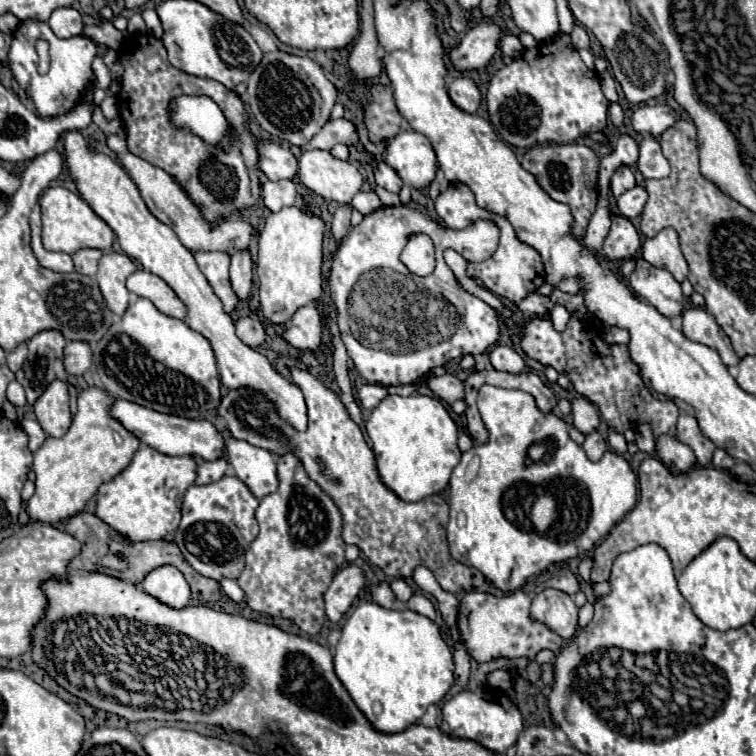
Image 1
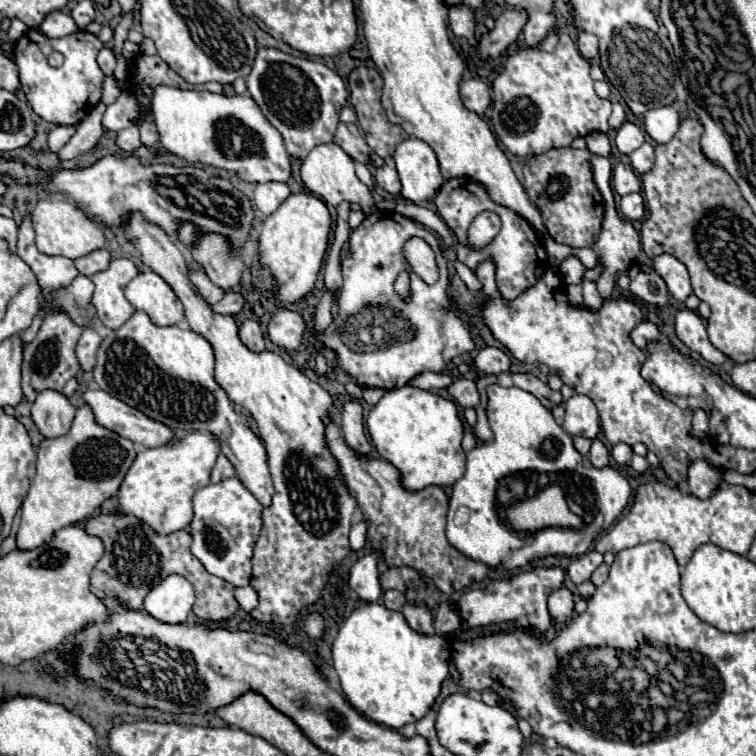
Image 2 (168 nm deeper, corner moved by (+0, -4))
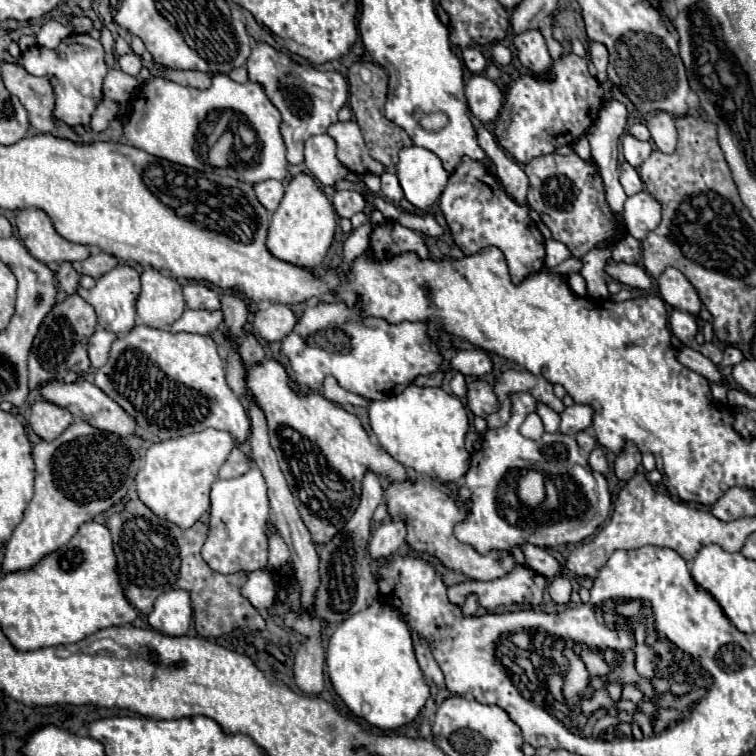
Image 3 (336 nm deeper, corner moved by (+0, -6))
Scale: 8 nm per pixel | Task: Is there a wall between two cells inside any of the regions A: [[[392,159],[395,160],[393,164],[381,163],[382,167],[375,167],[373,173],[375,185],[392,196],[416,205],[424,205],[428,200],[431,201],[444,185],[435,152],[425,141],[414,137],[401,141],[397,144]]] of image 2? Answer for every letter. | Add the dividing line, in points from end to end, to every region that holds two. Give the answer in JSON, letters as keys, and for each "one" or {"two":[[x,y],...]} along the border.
{"A":{"two":[[394,164],[401,185],[399,197]]}}

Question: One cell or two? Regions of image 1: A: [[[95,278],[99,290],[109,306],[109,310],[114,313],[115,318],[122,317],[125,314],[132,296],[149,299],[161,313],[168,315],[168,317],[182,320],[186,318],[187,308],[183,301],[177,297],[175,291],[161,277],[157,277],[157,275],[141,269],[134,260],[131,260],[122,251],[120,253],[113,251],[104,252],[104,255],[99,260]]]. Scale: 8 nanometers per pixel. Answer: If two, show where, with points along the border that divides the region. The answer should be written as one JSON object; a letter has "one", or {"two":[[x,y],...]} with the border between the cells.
{"A":{"two":[[139,268],[125,280],[126,289],[132,295]]}}

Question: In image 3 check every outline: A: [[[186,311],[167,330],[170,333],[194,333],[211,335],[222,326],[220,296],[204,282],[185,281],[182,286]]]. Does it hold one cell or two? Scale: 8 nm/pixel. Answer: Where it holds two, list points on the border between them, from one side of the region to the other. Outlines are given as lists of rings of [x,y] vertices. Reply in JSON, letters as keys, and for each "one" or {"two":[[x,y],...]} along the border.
{"A":{"two":[[186,308],[203,308],[219,310]]}}

